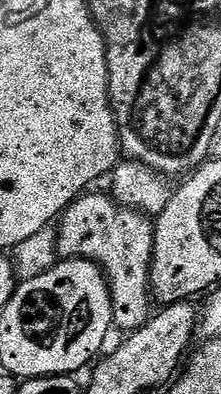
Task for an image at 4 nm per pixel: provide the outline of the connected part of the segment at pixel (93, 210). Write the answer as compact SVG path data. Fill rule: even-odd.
M93 193L82 194L61 215L56 227L57 253L62 259L82 258L93 262L103 271L113 301L113 325L118 331L132 332L149 321L155 306L149 285L155 222L150 215L129 209L108 193Z

